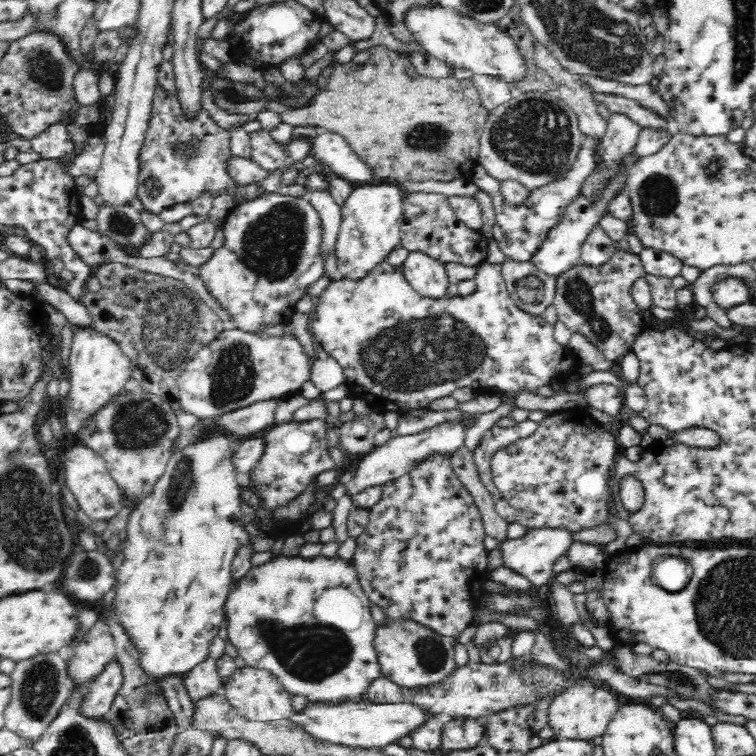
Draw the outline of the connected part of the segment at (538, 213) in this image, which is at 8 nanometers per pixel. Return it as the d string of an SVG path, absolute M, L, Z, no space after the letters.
M587 136L582 140L580 150L578 151L576 160L571 169L556 182L546 184L540 188L536 188L526 199L524 204L510 204L502 195L499 180L489 175L489 172L480 164L473 166L471 171L471 180L490 195L493 202L493 210L495 211L495 223L493 225L493 237L500 250L504 252L506 258L516 262L530 261L534 253L538 250L543 240L546 238L548 231L556 226L556 223L562 220L565 215L567 206L572 204L579 196L582 182L586 180L586 176L596 168L597 158L594 150L601 146L601 139L595 136Z

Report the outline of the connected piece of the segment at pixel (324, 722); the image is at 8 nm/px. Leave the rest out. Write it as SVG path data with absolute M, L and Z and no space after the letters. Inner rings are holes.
M362 700L344 703L311 702L306 708L297 710L289 719L318 740L344 746L381 750L388 744L398 743L398 740L404 736L410 736L432 717L436 717L436 714L413 702L374 704Z

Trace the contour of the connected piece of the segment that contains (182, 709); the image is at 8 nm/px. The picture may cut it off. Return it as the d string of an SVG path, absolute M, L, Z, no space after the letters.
M166 675L161 682L163 696L170 707L174 721L181 730L193 728L195 722L195 706L188 695L182 677L178 675Z

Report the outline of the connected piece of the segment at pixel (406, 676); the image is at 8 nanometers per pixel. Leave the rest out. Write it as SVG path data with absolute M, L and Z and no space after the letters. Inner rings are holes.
M386 618L385 623L377 627L375 648L381 667L382 677L394 681L404 688L430 687L440 684L458 668L454 661L454 638L438 635L424 625L412 620L394 621Z

